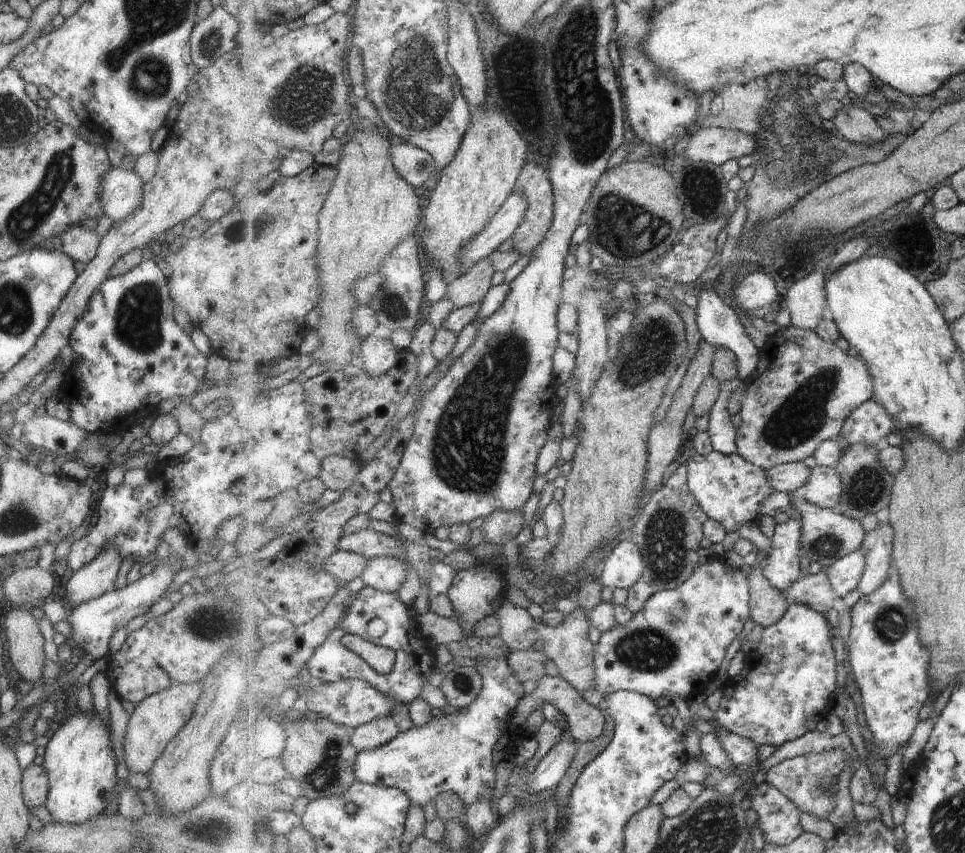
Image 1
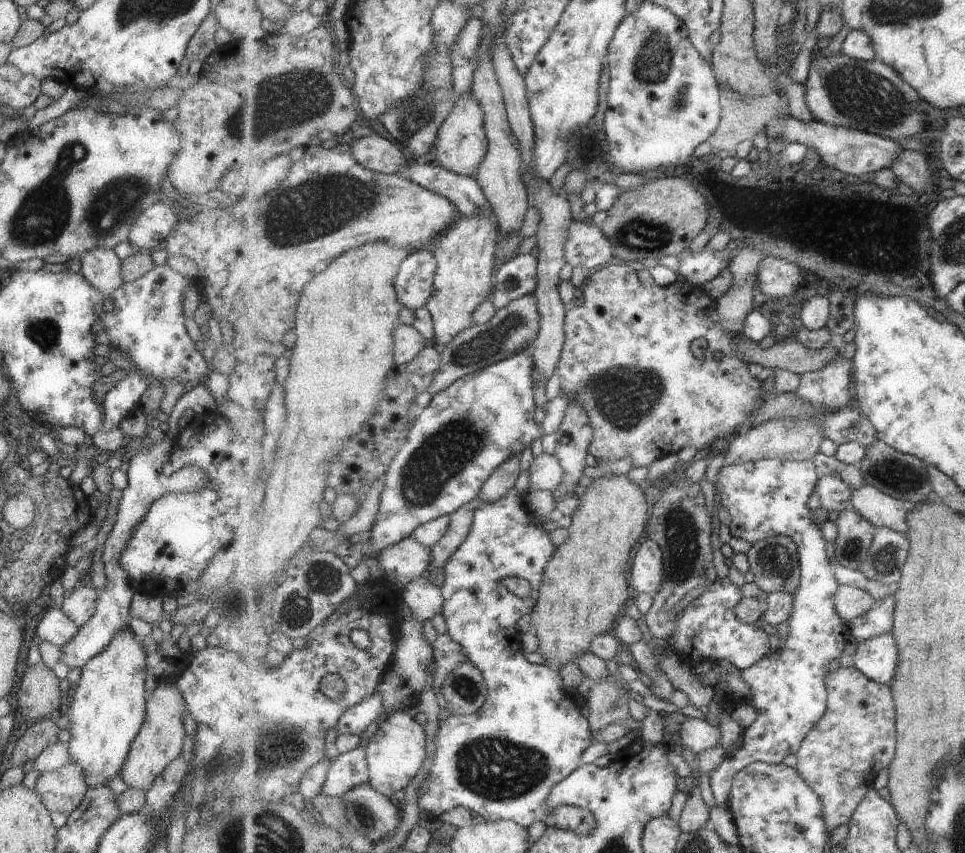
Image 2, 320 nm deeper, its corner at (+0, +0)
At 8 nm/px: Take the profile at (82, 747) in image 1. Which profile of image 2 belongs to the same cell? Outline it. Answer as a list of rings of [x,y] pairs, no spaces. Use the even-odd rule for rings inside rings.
[[[119,629],[111,635],[110,641],[95,656],[87,659],[80,667],[78,683],[70,689],[70,702],[65,714],[69,718],[70,733],[68,753],[70,760],[81,767],[87,787],[106,785],[106,782],[118,775],[131,741],[135,738],[145,718],[145,688],[143,682],[149,673],[146,668],[146,654],[140,641],[129,629]]]

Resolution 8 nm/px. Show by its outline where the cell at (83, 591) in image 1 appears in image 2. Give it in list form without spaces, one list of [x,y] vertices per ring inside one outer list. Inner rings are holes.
[[[80,580],[69,592],[69,596],[59,602],[60,611],[78,627],[85,624],[96,607],[96,588],[83,586]]]

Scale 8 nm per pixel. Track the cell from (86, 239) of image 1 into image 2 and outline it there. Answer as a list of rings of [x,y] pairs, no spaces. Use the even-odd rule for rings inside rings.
[[[98,247],[87,251],[79,259],[83,278],[98,290],[103,298],[123,282],[120,275],[120,258],[117,258],[111,249]]]

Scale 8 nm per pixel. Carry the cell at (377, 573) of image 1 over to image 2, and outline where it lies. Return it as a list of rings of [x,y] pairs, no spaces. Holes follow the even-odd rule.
[[[422,577],[401,588],[401,600],[422,621],[432,621],[442,614],[445,604],[441,588]]]

